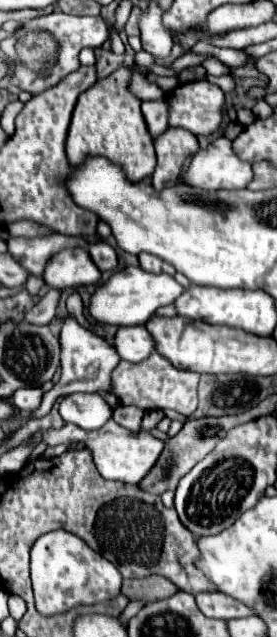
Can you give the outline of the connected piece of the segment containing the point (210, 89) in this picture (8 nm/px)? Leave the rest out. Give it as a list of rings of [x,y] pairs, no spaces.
[[[197,81],[179,85],[165,95],[169,99],[169,125],[189,129],[193,135],[209,135],[219,131],[225,97],[223,91],[209,83]]]

